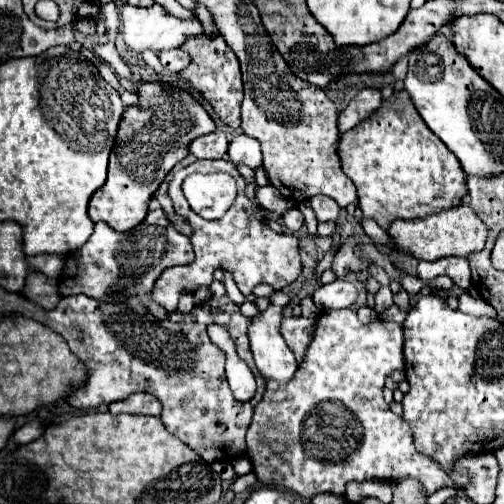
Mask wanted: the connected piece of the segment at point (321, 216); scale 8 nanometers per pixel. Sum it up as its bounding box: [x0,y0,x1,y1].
[310,196,340,222]

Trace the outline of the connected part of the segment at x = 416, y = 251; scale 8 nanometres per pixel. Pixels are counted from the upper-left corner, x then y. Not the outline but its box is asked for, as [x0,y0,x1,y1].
[388,204,488,260]

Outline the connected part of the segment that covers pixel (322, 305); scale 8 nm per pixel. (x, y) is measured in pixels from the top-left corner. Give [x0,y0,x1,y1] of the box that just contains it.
[312,280,356,310]

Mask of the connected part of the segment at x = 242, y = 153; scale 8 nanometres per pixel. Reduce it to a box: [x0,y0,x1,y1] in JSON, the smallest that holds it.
[228,134,262,168]

